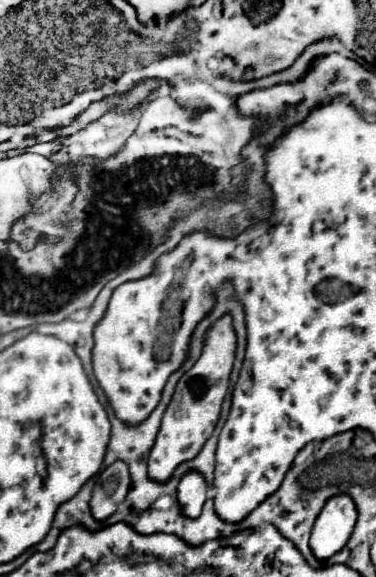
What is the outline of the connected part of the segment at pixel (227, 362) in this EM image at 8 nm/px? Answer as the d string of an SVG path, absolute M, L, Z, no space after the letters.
M225 314L207 330L203 338L201 358L177 382L175 394L163 414L155 446L149 454L149 476L153 480L165 482L181 462L195 458L199 450L203 448L205 440L215 430L221 404L229 386L229 374L235 360L235 348L237 348L237 338L233 330L233 320L229 314Z

